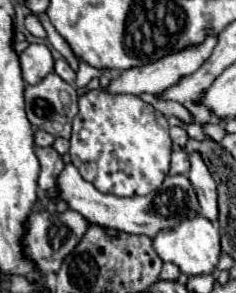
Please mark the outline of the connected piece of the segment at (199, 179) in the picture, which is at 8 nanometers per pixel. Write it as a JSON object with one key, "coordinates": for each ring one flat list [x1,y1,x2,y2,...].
{"coordinates":[[190,153,190,171,188,171,188,179,196,189,200,207,202,207,202,215,206,219,210,219,212,223,218,221,218,201,216,201,216,183,208,171,208,167,204,165,202,157,198,153]]}

